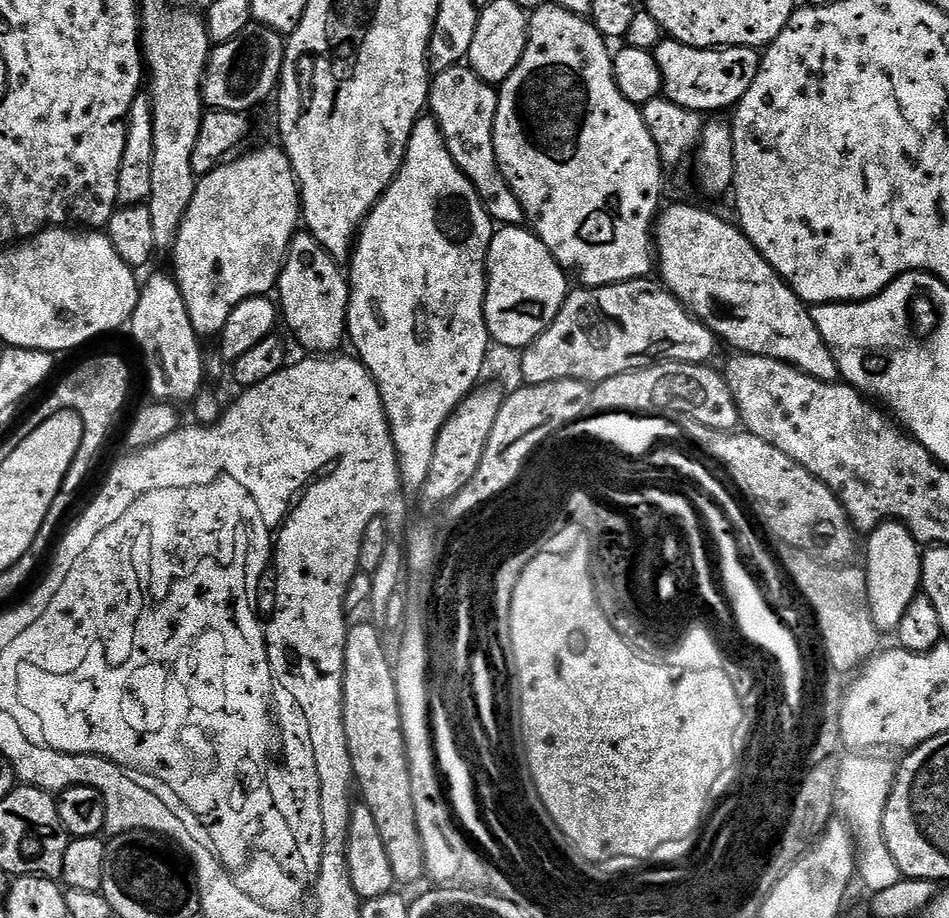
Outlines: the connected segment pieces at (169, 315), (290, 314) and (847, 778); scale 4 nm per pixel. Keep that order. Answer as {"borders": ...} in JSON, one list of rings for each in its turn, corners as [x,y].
{"borders":[[[[171,275],[152,276],[143,281],[138,306],[130,321],[131,328],[132,336],[144,355],[151,399],[169,406],[192,402],[206,384],[206,352],[200,349],[201,337],[196,335],[180,287]]],[[[306,230],[297,231],[288,246],[288,255],[284,257],[284,267],[280,270],[275,291],[280,292],[278,312],[282,324],[296,335],[296,340],[305,348],[308,354],[332,354],[337,351],[340,343],[345,343],[348,331],[348,293],[350,280],[340,273],[341,265],[328,253],[322,245]]],[[[848,754],[845,755],[840,761],[840,769],[838,770],[838,782],[836,783],[836,807],[835,811],[839,813],[841,817],[846,821],[849,828],[852,829],[854,833],[854,839],[856,842],[856,851],[858,853],[858,880],[861,880],[866,887],[869,888],[869,893],[875,894],[881,892],[882,890],[890,890],[890,886],[897,884],[902,878],[902,873],[900,867],[894,862],[894,858],[890,854],[890,850],[886,846],[884,841],[884,811],[886,810],[886,802],[888,801],[888,796],[892,793],[892,784],[896,780],[896,769],[897,765],[895,763],[891,764],[888,760],[879,760],[879,755],[876,754]]]]}

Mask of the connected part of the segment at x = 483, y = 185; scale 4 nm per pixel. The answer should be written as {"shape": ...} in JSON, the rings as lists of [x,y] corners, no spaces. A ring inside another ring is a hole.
{"shape":[[[467,66],[437,72],[431,77],[428,85],[431,119],[440,127],[440,133],[444,135],[444,141],[454,162],[474,186],[482,206],[497,225],[520,226],[526,220],[524,208],[518,202],[514,190],[510,190],[498,166],[494,150],[494,122],[499,101],[497,89],[485,82],[473,68]]]}

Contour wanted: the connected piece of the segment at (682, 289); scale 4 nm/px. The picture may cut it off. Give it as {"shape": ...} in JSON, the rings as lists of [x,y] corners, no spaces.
{"shape":[[[672,202],[667,205],[659,213],[658,219],[654,225],[654,252],[658,257],[658,276],[665,288],[668,289],[672,295],[680,299],[681,304],[696,317],[697,320],[702,321],[704,325],[716,336],[717,341],[729,344],[730,347],[736,348],[737,353],[747,354],[749,356],[765,356],[766,358],[774,358],[786,362],[790,366],[794,366],[798,370],[802,370],[806,374],[810,374],[810,378],[818,378],[827,384],[837,383],[841,379],[838,366],[834,362],[834,358],[830,354],[830,350],[825,346],[822,334],[818,334],[818,326],[814,326],[814,318],[812,317],[809,305],[805,304],[796,296],[794,291],[784,279],[776,274],[776,271],[770,266],[770,262],[766,262],[766,258],[762,258],[762,254],[754,247],[748,239],[745,238],[744,233],[740,231],[735,223],[727,224],[720,216],[715,216],[712,212],[707,212],[704,208],[695,208],[692,204],[676,204]]]}

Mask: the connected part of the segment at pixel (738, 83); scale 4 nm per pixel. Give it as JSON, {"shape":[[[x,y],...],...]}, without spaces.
{"shape":[[[671,38],[661,39],[654,55],[663,95],[678,107],[701,114],[720,114],[723,108],[735,109],[746,90],[750,90],[762,59],[754,48],[691,48]]]}

